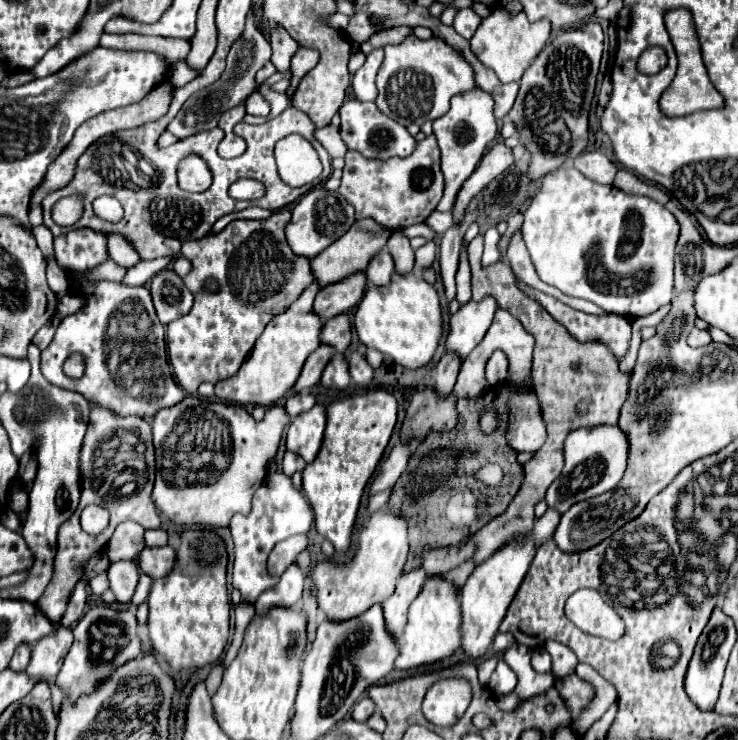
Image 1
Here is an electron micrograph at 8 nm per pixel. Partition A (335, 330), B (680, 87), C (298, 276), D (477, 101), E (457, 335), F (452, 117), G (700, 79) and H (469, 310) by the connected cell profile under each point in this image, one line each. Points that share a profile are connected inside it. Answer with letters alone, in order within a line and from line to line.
A
B G
C
D F
E H

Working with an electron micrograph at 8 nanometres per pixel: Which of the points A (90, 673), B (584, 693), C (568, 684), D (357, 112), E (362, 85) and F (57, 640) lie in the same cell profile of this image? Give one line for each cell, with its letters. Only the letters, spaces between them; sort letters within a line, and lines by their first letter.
A
B C
D
E
F

